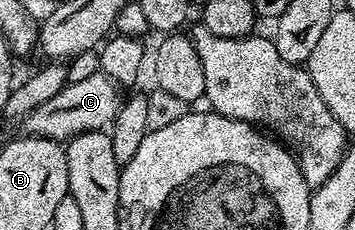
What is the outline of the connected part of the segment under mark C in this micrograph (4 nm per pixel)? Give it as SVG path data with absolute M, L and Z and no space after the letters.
M100 72L83 80L69 82L56 96L51 96L51 100L47 100L45 104L39 104L35 112L23 119L24 133L35 138L51 138L55 142L65 144L81 133L104 131L112 127L121 107L123 98L117 93L117 83Z

